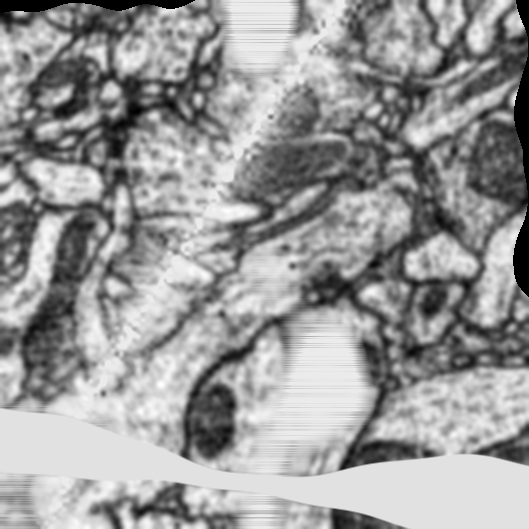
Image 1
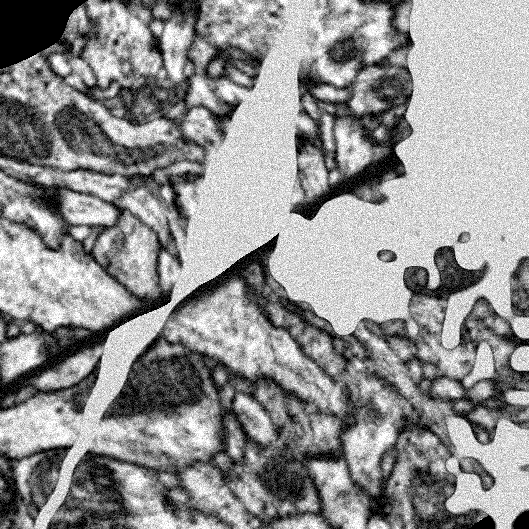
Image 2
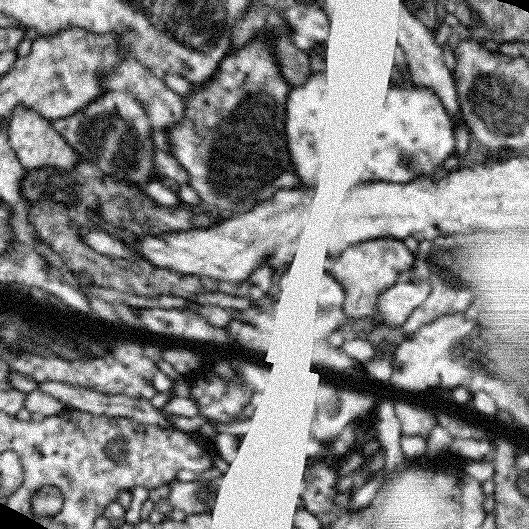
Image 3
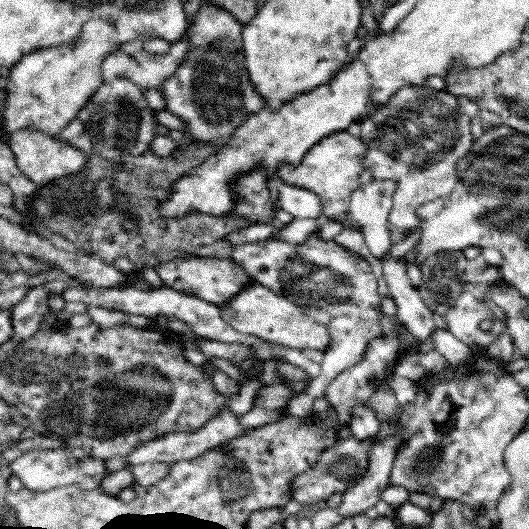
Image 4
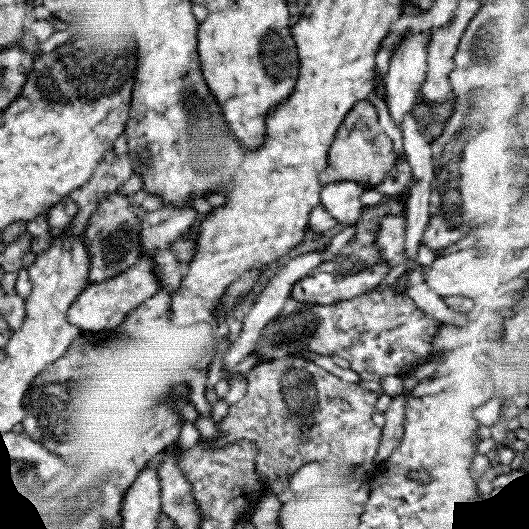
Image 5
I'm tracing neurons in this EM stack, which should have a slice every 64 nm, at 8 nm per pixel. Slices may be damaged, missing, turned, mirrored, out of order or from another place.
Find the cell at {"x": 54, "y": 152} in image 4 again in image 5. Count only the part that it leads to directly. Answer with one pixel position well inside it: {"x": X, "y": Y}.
{"x": 104, "y": 306}

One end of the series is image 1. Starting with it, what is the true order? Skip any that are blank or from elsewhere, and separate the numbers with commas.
1, 5, 2, 3, 4

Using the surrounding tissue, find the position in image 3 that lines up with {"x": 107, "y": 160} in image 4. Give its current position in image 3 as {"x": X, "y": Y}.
{"x": 100, "y": 172}

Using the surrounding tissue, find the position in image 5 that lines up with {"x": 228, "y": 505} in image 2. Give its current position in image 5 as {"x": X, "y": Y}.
{"x": 102, "y": 181}

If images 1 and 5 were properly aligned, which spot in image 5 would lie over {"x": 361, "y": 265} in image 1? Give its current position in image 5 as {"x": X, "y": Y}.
{"x": 197, "y": 251}

